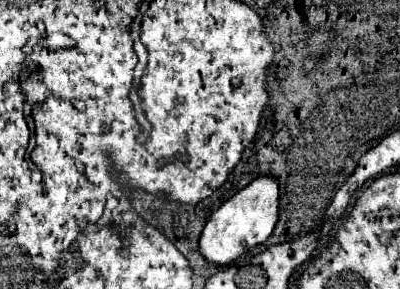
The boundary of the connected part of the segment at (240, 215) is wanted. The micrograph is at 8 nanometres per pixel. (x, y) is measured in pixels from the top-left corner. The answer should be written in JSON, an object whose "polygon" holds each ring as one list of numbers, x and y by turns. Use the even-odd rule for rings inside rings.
{"polygon":[[261,175,255,181,251,181,245,189,241,189,237,195,227,199,207,221,199,251,207,261,215,265,229,265,235,263,243,253,247,253,251,247,261,245,267,241,267,237,273,233,279,219,279,181,277,177]]}

